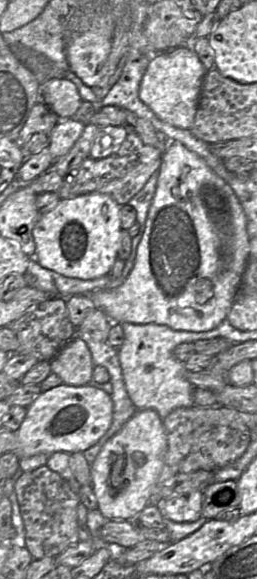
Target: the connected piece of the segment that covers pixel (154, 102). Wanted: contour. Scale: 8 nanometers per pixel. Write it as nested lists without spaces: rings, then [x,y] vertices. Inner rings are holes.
[[[182,45],[151,57],[140,83],[139,98],[162,121],[191,130],[207,70],[190,45]]]

